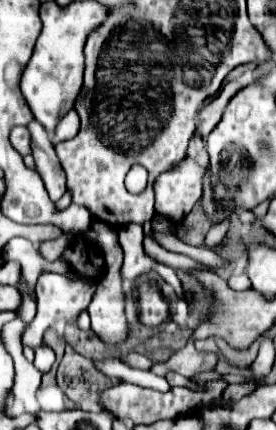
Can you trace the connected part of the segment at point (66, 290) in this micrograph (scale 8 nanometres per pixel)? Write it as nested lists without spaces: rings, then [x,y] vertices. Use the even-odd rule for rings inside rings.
[[[43,272],[37,278],[37,316],[21,336],[23,346],[37,348],[43,342],[43,332],[49,326],[55,326],[57,322],[75,322],[79,312],[89,306],[95,288],[97,288],[97,282],[91,280],[91,278],[87,278],[87,280],[81,278],[79,282],[73,282],[73,280],[65,278],[65,276],[57,276],[53,272]]]

